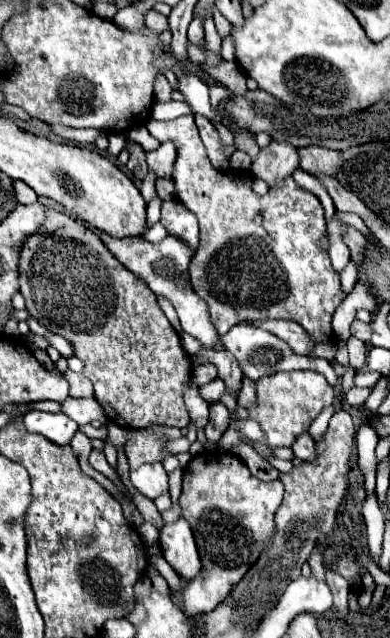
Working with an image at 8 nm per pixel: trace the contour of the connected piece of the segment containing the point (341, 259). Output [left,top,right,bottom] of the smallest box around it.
[328,215,350,273]

